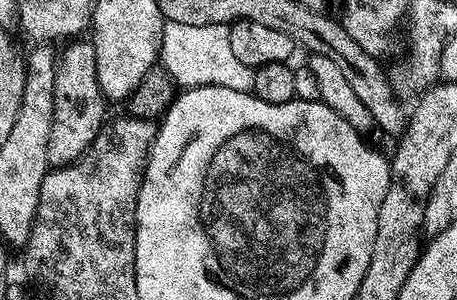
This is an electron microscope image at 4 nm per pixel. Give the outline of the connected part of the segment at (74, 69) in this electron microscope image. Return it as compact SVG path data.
M73 40L56 59L55 112L51 120L51 140L47 140L47 160L50 167L72 166L93 146L102 126L106 125L107 99L101 91L101 81L95 68L95 48L92 41Z

